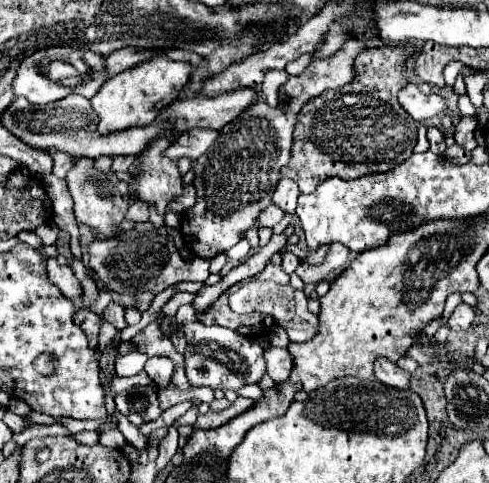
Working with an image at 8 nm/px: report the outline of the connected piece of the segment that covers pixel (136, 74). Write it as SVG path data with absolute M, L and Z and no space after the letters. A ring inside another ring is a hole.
M159 55L107 79L101 85L101 89L95 93L95 97L91 97L91 105L99 115L97 131L101 135L109 135L109 133L117 133L133 127L151 125L155 117L161 113L161 109L173 103L175 97L179 97L183 85L189 81L191 71L193 69L189 63L171 61L169 57Z

